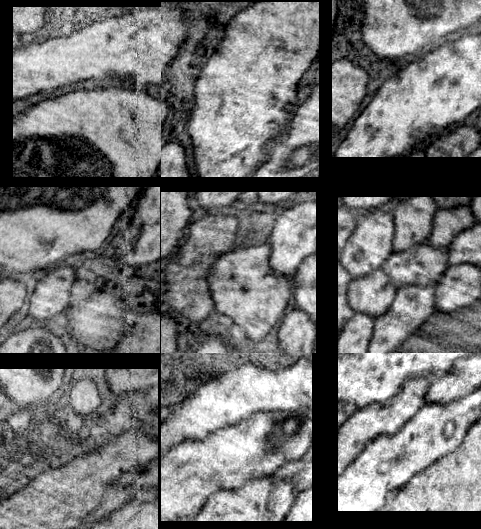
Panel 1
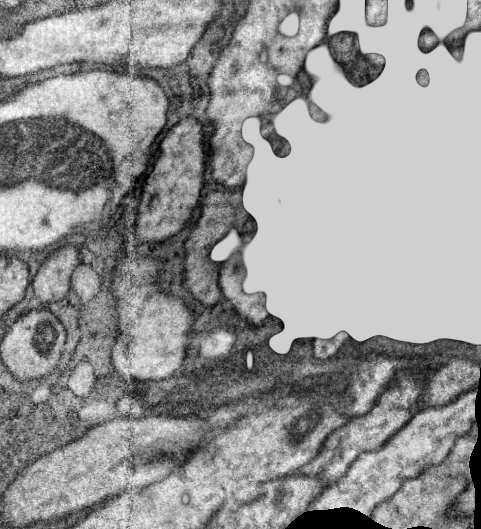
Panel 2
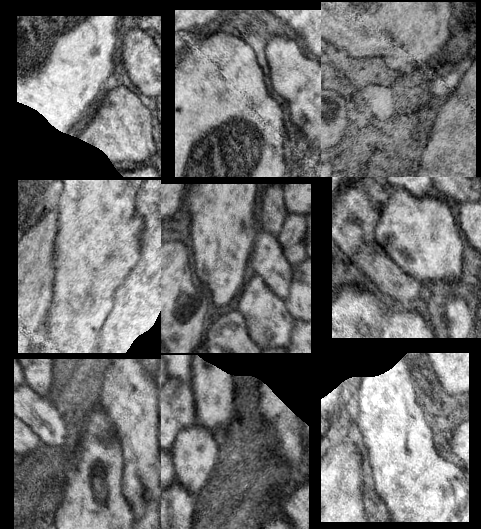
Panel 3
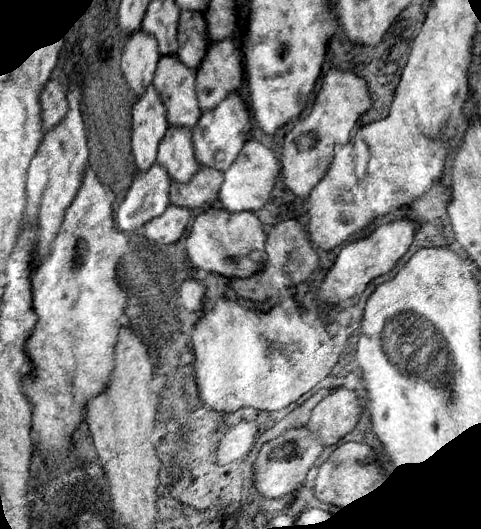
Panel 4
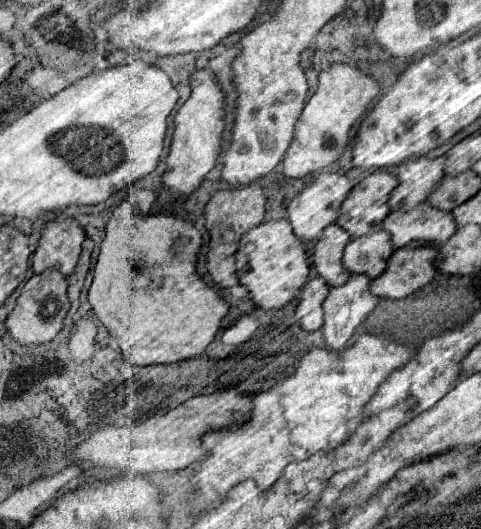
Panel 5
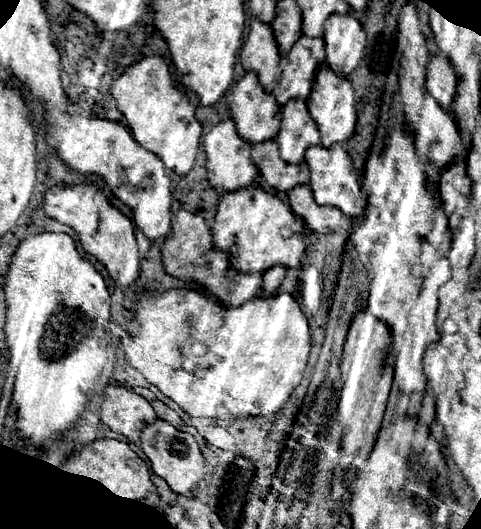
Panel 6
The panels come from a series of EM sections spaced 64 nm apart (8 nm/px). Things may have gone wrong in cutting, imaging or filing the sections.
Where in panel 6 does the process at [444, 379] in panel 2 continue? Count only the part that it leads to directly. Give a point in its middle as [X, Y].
[441, 75]

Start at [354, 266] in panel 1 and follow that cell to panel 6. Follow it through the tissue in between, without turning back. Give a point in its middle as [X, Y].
[256, 111]

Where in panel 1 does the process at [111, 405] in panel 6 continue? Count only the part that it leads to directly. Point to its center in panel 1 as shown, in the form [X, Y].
[52, 298]

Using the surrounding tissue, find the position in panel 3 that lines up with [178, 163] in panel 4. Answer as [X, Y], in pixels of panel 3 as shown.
[306, 347]

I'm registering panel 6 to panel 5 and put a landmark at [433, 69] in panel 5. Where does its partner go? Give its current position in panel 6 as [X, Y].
[170, 5]

